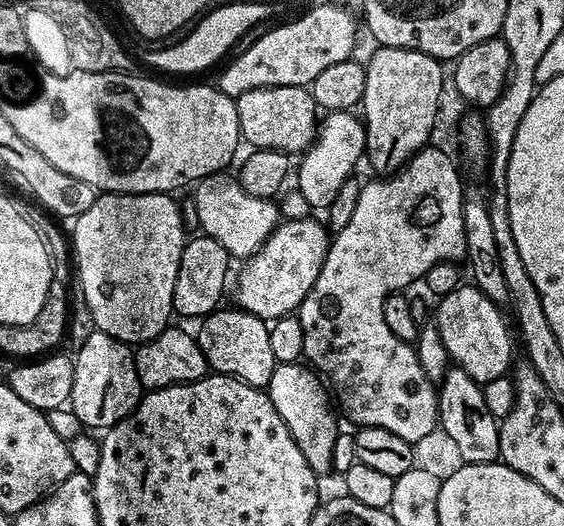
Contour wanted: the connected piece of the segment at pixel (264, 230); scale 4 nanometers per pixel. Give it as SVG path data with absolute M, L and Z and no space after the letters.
M229 173L209 174L201 178L193 187L192 201L198 217L197 225L202 226L205 237L216 240L234 260L245 260L268 240L268 236L278 227L277 201L249 195Z

